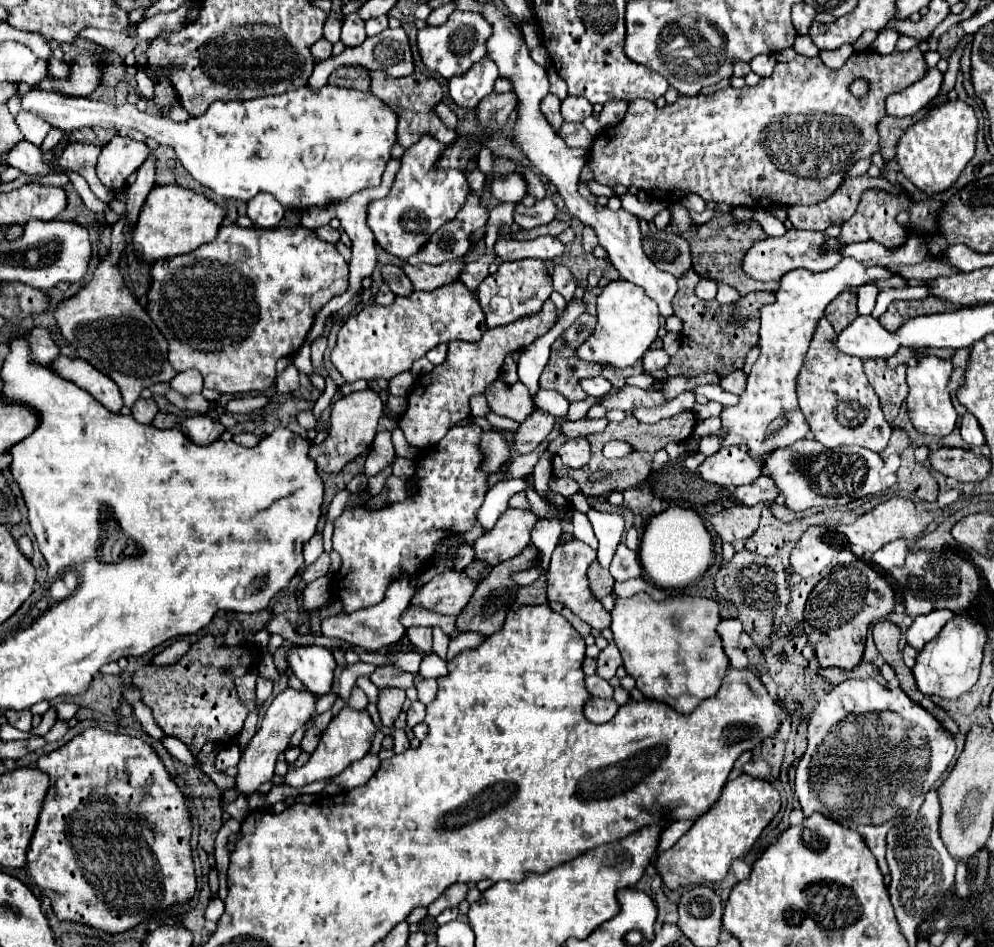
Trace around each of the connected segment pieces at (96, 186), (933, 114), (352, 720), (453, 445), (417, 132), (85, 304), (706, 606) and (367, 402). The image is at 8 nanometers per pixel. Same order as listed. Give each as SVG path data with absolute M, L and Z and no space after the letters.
M66 144L66 148L62 150L62 154L58 154L54 160L52 160L52 166L54 166L54 172L56 174L66 174L66 172L78 172L88 184L90 184L90 190L104 202L110 202L112 200L112 194L108 194L108 190L104 190L102 182L96 178L96 160L98 160L98 154L100 154L100 146L96 144Z
M946 100L930 110L930 114L908 126L898 140L896 160L902 174L926 194L936 194L952 188L964 166L974 156L978 120L974 110L962 100Z
M344 706L344 708L332 718L332 722L328 724L328 728L322 732L320 744L318 744L318 748L312 752L310 760L308 760L304 766L294 768L294 770L290 770L290 772L284 776L286 784L288 784L288 786L294 786L294 788L302 788L302 786L308 786L308 784L312 784L312 782L338 776L348 764L352 764L354 760L364 758L364 756L370 752L374 734L376 734L376 724L374 724L374 720L370 718L370 714L368 714L366 710L354 710L354 708L350 708L350 706Z
M476 424L452 426L448 434L418 458L418 494L406 502L368 508L356 504L346 508L334 520L332 544L342 556L334 590L344 604L344 612L354 612L378 604L392 580L402 574L424 570L434 556L436 546L454 534L464 534L470 544L484 534L476 524L476 510L488 490L488 474L478 470L478 438L482 428Z
M380 70L372 72L372 86L370 92L378 98L382 98L382 102L386 102L392 110L396 110L398 114L398 144L408 150L410 146L414 146L422 136L430 136L442 144L450 144L458 138L456 132L448 130L448 126L444 126L444 122L438 118L434 106L438 106L442 102L442 88L440 84L426 74L408 74L404 78L394 78L388 76Z
M120 218L112 226L112 248L96 266L94 278L86 286L82 286L78 294L62 300L56 306L54 316L60 334L76 348L78 356L88 360L102 374L110 376L120 386L124 404L132 406L144 388L152 386L154 382L170 382L176 376L176 370L166 358L166 340L156 330L152 318L130 294L118 270L126 232L128 222Z
M640 592L632 598L616 600L610 628L624 666L644 696L680 712L692 712L720 688L730 664L720 644L720 636L716 634L718 622L718 602L714 600L674 596L664 602L654 602L648 594Z
M364 390L364 392L352 392L348 396L342 396L332 404L330 412L330 432L328 438L322 444L312 444L310 448L310 458L316 462L318 472L326 474L338 474L348 462L364 454L368 444L376 436L376 426L378 418L382 414L382 400L374 390Z

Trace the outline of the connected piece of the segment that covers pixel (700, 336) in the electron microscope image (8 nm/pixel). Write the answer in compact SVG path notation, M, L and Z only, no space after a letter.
M688 270L678 278L678 292L672 300L674 314L684 322L682 344L680 350L670 358L668 366L664 368L670 376L686 374L686 376L700 376L706 372L716 372L718 376L742 370L746 364L748 352L758 342L758 328L760 328L760 308L774 302L772 292L752 292L728 308L720 308L712 302L704 302L694 294L700 276L694 270Z

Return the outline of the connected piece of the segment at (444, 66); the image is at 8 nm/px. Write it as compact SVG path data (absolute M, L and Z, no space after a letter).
M454 10L446 24L436 26L436 28L426 26L418 30L418 52L424 66L430 72L438 72L442 78L450 80L452 76L466 74L476 62L480 62L486 56L484 42L488 40L490 34L492 34L492 28L488 26L484 18L480 18L480 14Z

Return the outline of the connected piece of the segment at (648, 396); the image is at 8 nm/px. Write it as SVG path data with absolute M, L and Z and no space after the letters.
M624 386L620 388L616 394L606 394L602 398L598 398L596 404L600 404L602 408L606 410L632 410L632 408L640 408L640 406L646 406L646 408L652 408L652 406L658 406L658 404L664 404L666 400L660 396L660 392L656 390L640 390L636 386Z

